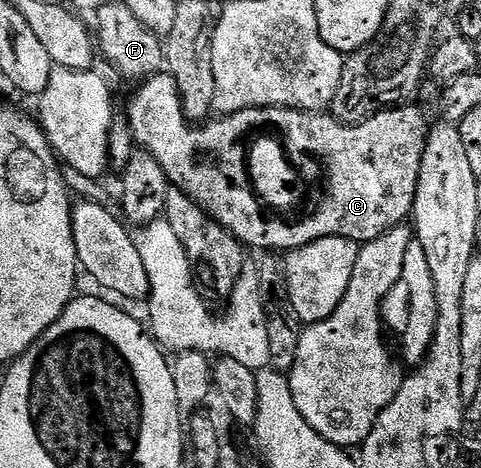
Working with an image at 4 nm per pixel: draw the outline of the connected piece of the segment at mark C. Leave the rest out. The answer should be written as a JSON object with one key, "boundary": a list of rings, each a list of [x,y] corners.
{"boundary":[[[161,72],[155,74],[153,78],[145,78],[133,90],[136,91],[133,92],[132,99],[128,102],[128,115],[126,115],[127,124],[132,130],[133,143],[139,149],[145,150],[147,154],[152,154],[154,160],[158,160],[162,172],[166,172],[169,183],[175,189],[190,196],[194,204],[201,206],[214,221],[228,229],[245,247],[253,246],[256,250],[264,250],[260,252],[280,252],[276,250],[291,252],[323,238],[349,238],[352,242],[363,244],[401,225],[407,219],[404,217],[412,214],[412,205],[416,203],[420,161],[430,129],[430,122],[424,119],[423,112],[416,107],[416,104],[381,108],[371,118],[367,118],[365,122],[359,122],[357,126],[347,126],[345,122],[338,121],[328,112],[286,110],[283,106],[259,106],[237,114],[216,116],[203,124],[193,124],[184,114],[180,93],[171,74]]]}

